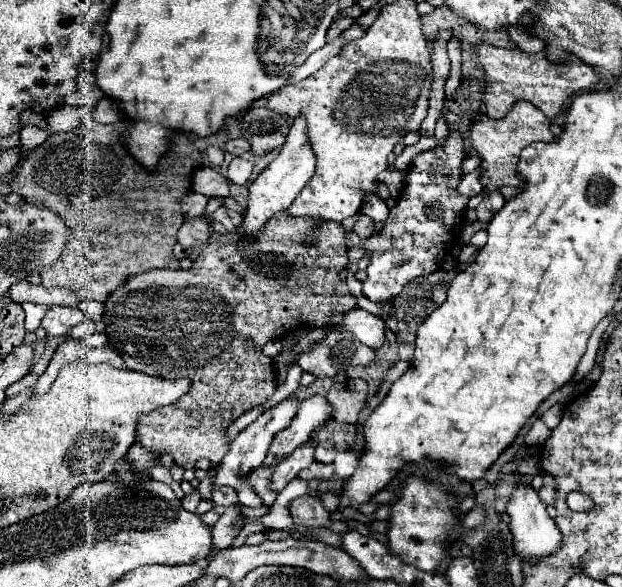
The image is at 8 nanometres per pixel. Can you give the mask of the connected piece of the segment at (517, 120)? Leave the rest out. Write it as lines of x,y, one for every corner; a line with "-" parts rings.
527,100
515,102
515,106
509,110
509,114
503,120
493,120
487,114
477,114
471,122
469,130
469,142
473,150
481,156
479,170
483,170
483,182
485,188
503,188
503,186
519,186
521,178
517,178
515,166
519,162
519,154
525,146
533,142
553,142
551,134
551,122
545,118
545,114
535,108

